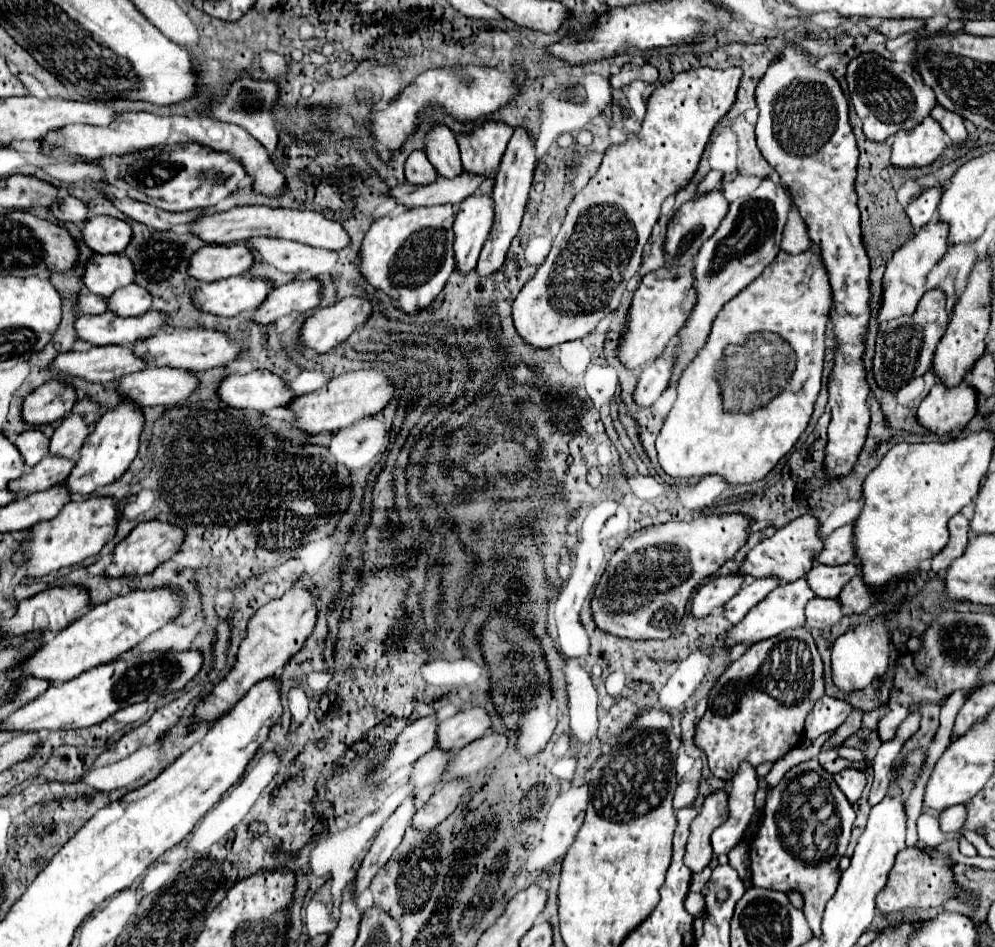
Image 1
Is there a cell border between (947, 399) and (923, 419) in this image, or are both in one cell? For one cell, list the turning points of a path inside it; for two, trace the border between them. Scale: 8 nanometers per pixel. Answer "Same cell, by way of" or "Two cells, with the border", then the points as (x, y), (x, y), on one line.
Same cell, by way of (938, 418)

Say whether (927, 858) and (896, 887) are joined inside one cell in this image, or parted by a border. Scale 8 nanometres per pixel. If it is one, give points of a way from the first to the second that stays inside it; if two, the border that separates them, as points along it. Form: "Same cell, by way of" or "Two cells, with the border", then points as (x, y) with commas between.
Same cell, by way of (911, 874)

